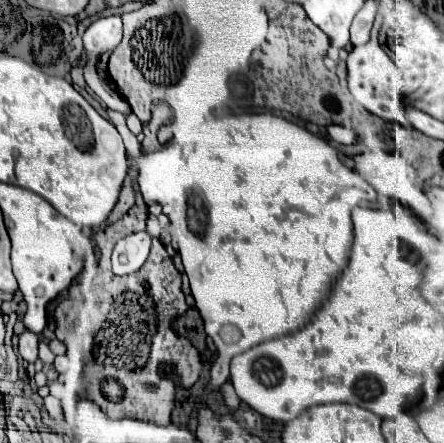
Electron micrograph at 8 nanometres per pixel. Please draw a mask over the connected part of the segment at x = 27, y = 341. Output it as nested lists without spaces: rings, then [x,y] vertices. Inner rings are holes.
[[[25,330],[19,336],[19,354],[23,360],[27,360],[29,364],[33,364],[37,360],[37,334]]]

